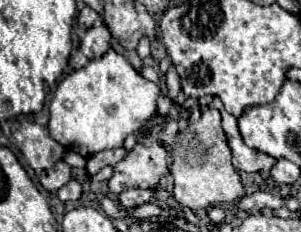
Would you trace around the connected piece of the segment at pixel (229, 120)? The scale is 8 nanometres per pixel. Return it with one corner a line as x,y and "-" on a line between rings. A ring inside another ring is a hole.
217,96
213,97
208,107
218,109
221,114
221,125
223,130
225,130
225,134
227,134
229,148
231,148
231,152
233,152
233,166
235,166
237,170
243,170
243,172
271,170
271,166
273,166
277,160
275,160
273,156
269,156
269,154
263,154
263,152
259,152
259,150
249,148
249,146
243,142
243,138
241,138
241,134
239,134
239,130
237,130
237,120
235,120
235,116
225,110
223,103

